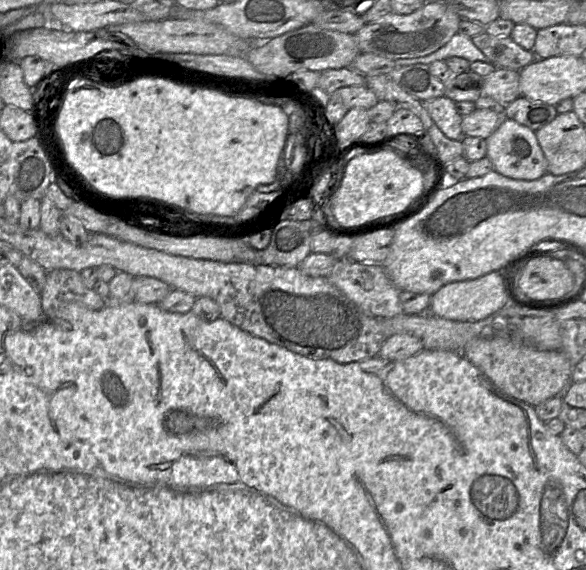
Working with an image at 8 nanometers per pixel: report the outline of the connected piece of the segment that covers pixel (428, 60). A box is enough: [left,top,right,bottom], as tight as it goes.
[394,33,489,67]

